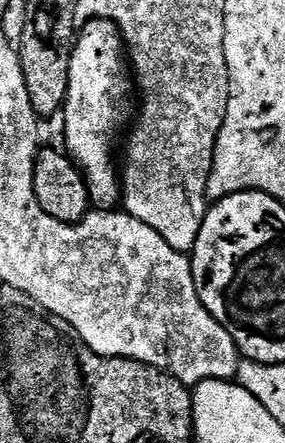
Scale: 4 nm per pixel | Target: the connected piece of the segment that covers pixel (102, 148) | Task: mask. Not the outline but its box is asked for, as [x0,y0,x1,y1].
[62,21,130,211]

